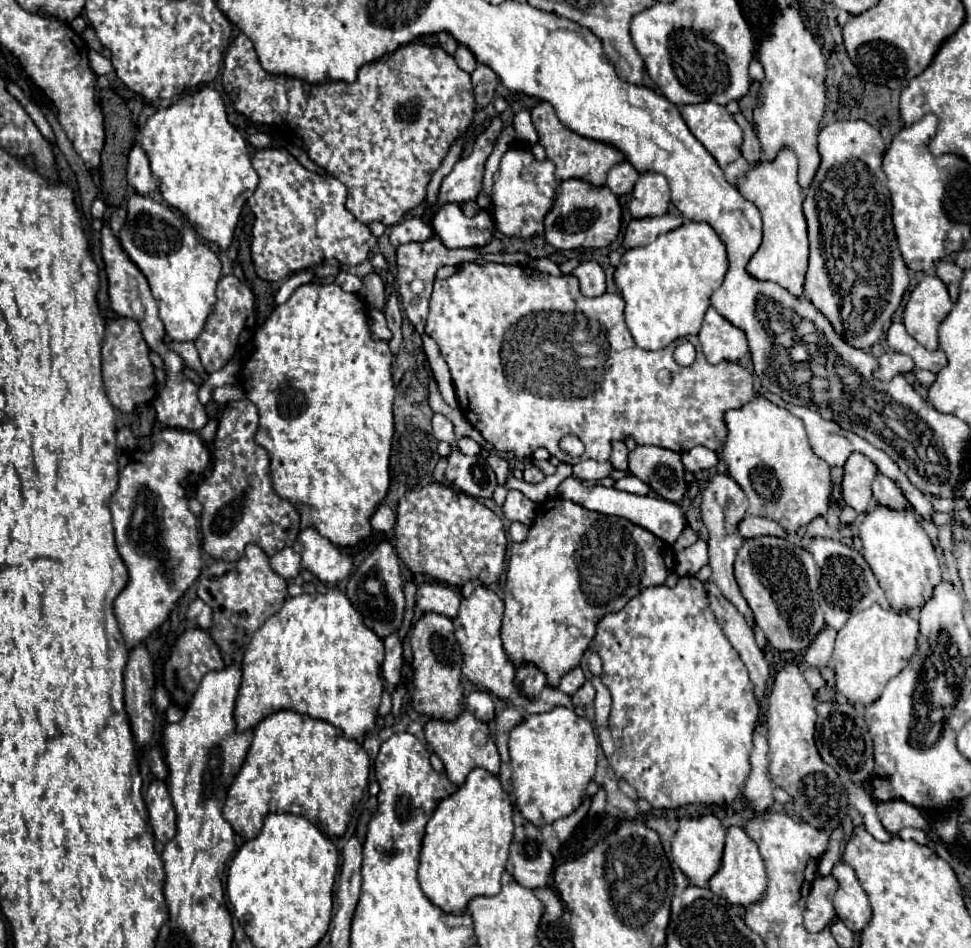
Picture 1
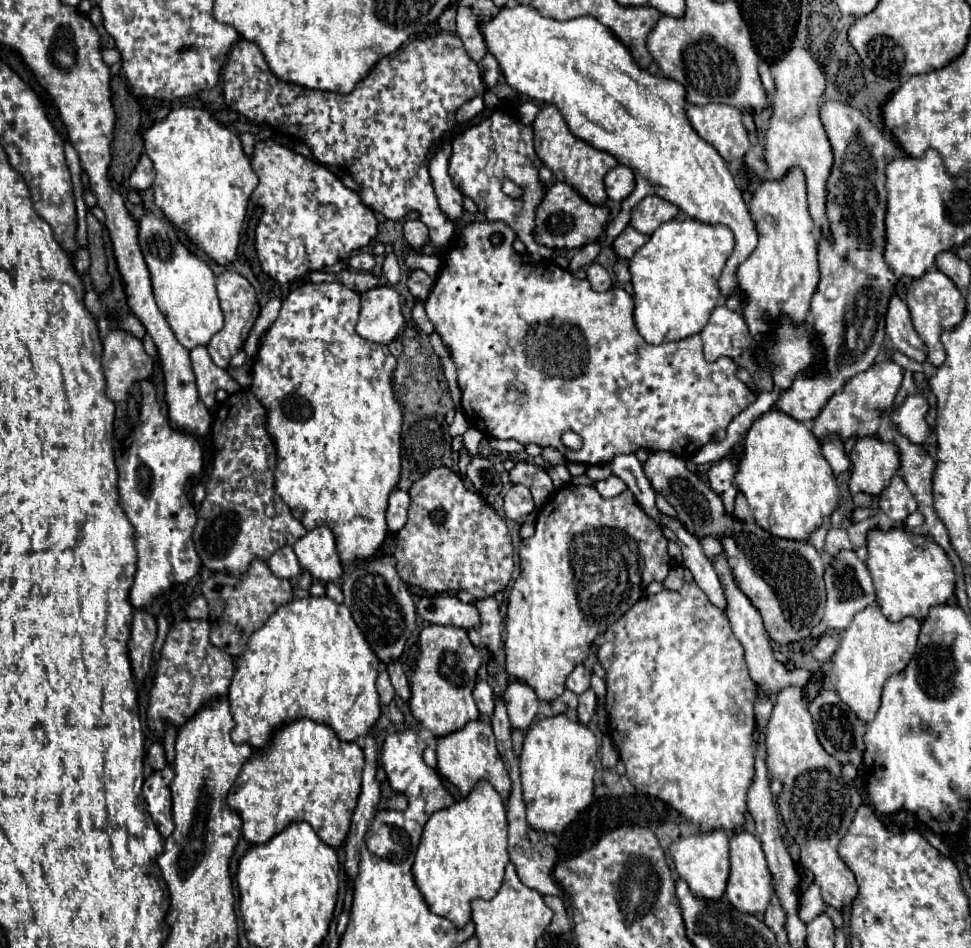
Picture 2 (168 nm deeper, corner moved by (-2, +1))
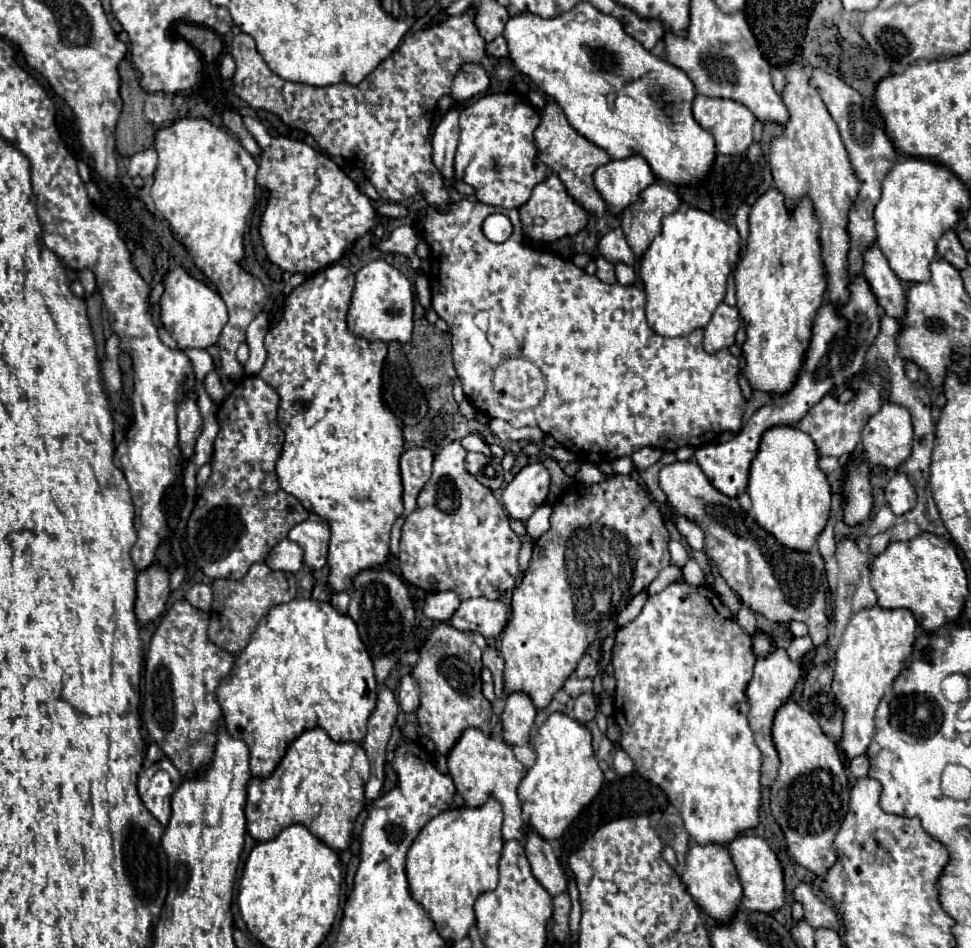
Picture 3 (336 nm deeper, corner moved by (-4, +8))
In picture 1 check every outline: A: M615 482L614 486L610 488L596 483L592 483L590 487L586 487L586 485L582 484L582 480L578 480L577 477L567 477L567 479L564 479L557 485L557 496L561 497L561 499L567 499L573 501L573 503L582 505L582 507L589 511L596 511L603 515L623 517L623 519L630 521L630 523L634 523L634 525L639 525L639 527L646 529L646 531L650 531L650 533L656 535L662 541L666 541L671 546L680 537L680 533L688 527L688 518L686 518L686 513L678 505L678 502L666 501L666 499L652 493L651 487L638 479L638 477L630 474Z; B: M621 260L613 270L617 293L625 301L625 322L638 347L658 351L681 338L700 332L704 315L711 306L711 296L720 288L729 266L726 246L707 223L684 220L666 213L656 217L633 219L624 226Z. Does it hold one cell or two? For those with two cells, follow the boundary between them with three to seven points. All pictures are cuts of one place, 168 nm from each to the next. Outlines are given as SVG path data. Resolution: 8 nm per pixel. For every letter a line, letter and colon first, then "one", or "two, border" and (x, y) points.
A: two, border (613, 487), (634, 494), (645, 495), (651, 493)
B: two, border (685, 221), (676, 228), (660, 234), (647, 244), (622, 249)

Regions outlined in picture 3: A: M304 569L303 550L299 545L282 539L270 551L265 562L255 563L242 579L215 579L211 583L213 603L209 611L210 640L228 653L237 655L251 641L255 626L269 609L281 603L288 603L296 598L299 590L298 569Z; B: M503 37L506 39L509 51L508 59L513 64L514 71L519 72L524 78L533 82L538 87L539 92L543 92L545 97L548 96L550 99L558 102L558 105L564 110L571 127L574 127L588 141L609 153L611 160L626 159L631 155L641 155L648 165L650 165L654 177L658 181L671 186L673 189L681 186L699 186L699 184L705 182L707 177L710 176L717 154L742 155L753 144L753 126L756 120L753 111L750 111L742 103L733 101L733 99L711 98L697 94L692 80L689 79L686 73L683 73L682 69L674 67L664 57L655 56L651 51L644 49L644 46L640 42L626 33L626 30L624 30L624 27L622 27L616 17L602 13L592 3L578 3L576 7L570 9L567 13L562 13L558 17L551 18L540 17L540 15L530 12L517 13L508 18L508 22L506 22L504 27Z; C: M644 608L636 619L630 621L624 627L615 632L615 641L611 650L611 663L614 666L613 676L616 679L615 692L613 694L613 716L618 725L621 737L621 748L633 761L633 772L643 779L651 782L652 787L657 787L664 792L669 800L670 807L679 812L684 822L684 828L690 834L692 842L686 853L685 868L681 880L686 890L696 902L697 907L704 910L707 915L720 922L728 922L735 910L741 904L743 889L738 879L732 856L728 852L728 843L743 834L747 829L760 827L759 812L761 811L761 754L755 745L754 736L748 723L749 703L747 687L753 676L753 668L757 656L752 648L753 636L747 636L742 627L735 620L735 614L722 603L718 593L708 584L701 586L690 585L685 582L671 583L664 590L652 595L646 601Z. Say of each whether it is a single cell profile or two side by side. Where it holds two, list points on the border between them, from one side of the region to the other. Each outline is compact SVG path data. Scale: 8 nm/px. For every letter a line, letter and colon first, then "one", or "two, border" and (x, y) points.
A: two, border (264, 562), (274, 570), (289, 571), (297, 575)
B: two, border (697, 94), (693, 99), (691, 107), (693, 118), (710, 133), (717, 153)
C: two, border (692, 841), (696, 841), (699, 844), (717, 841), (727, 845)

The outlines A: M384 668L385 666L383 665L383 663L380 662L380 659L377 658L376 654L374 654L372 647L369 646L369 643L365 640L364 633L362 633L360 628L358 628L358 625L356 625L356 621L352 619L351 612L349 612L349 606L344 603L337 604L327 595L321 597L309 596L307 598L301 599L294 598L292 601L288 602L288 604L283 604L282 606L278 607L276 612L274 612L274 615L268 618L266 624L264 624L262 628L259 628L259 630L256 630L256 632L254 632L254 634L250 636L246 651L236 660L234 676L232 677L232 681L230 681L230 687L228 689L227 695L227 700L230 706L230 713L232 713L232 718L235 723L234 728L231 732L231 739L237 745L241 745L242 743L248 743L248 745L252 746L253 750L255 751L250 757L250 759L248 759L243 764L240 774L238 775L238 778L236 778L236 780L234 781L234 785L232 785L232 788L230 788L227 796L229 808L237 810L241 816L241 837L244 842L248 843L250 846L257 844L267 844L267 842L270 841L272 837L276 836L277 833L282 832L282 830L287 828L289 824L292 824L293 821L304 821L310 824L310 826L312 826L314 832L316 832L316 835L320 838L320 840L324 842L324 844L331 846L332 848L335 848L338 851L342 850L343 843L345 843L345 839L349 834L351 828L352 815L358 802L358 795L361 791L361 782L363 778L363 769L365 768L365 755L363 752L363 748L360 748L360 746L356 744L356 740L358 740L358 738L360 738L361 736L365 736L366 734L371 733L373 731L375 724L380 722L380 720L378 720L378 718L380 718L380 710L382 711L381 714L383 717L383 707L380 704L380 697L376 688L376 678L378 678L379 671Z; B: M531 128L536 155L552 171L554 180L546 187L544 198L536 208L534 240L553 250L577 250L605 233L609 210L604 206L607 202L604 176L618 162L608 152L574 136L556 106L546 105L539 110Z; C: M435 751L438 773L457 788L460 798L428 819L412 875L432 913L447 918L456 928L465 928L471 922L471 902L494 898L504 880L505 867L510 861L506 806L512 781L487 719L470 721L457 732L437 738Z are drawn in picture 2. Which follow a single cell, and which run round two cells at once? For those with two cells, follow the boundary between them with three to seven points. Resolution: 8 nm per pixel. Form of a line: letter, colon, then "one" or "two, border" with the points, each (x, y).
A: two, border (355, 741), (341, 740), (325, 723), (304, 717), (282, 724), (268, 743), (255, 751)
B: two, border (554, 181), (565, 181), (586, 200), (595, 205), (603, 205)
C: two, border (460, 798), (465, 797), (479, 781), (486, 780), (499, 795), (505, 806)

